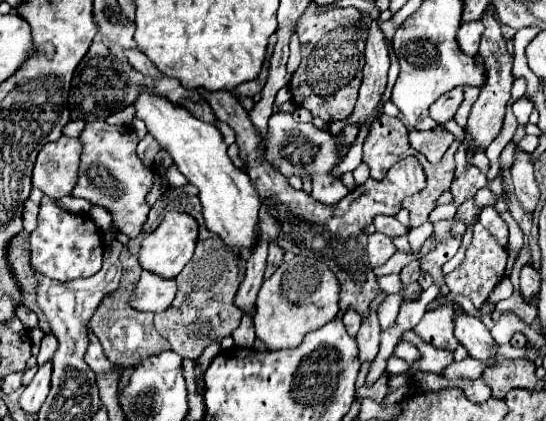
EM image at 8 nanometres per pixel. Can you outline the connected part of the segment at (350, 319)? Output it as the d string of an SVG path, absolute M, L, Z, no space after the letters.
M350 308L348 312L344 312L342 322L344 322L344 326L348 328L348 334L352 334L352 338L354 338L356 332L358 332L358 328L360 328L360 316L358 316L358 312Z

